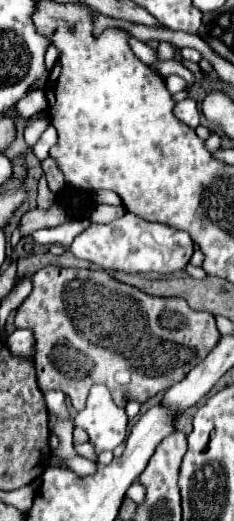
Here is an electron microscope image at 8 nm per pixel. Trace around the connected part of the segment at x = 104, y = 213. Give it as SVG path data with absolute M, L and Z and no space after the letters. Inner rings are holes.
M94 205L92 211L88 213L88 219L96 221L96 223L110 223L110 221L122 217L124 211L126 209L122 205L118 205L118 207L112 207L112 205Z

